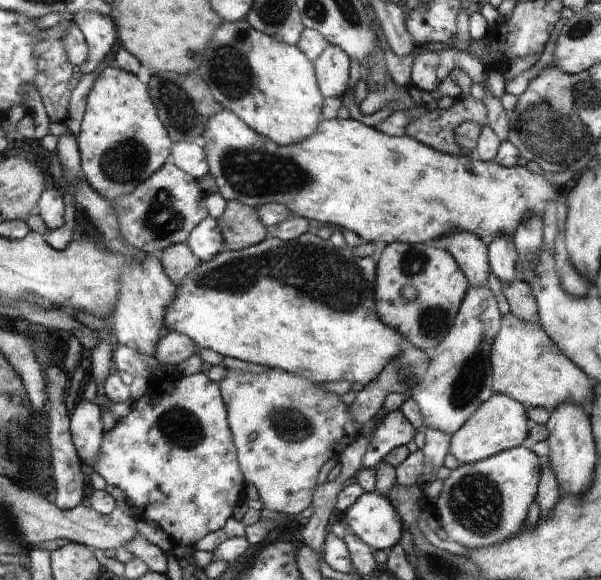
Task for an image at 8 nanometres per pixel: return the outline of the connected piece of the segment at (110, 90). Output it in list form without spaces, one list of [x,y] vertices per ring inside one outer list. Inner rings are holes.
[[[106,67],[88,94],[80,133],[75,136],[82,178],[108,201],[131,194],[159,170],[172,150],[171,139],[158,117],[147,86],[133,73]]]

